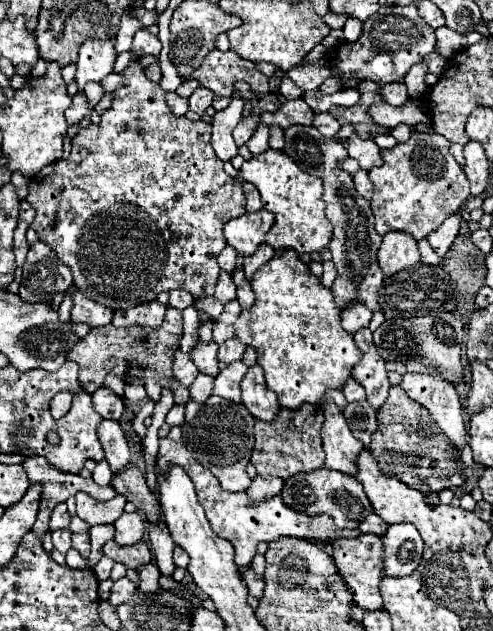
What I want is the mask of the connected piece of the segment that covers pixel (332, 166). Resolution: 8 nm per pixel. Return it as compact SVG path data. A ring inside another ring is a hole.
M302 124L288 126L284 130L284 140L286 140L284 150L288 152L288 156L294 160L298 158L300 168L324 180L326 218L334 224L334 236L328 244L328 250L332 252L332 260L338 270L338 276L332 284L338 308L346 308L346 304L362 300L370 310L378 310L378 290L382 288L384 276L382 270L378 268L376 252L380 248L382 236L374 230L374 214L370 202L356 192L352 176L338 166L338 162L348 156L346 148L336 140L324 138L314 126L302 126Z

